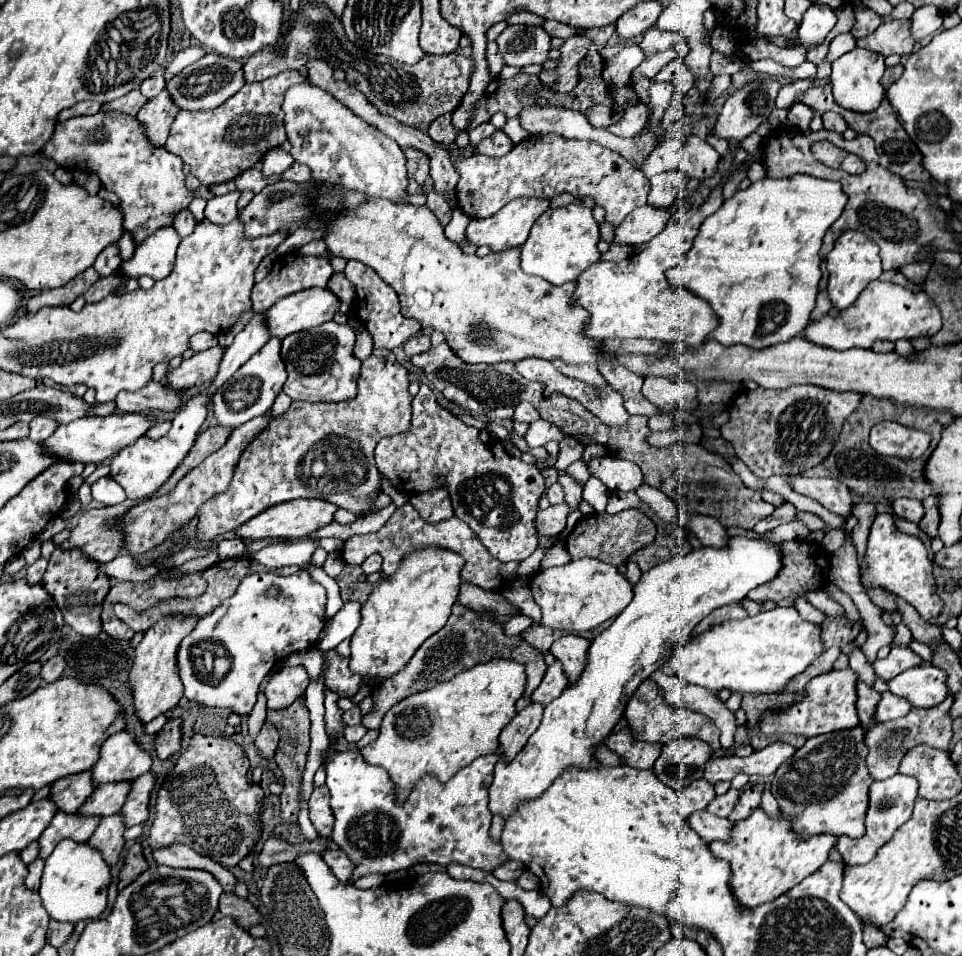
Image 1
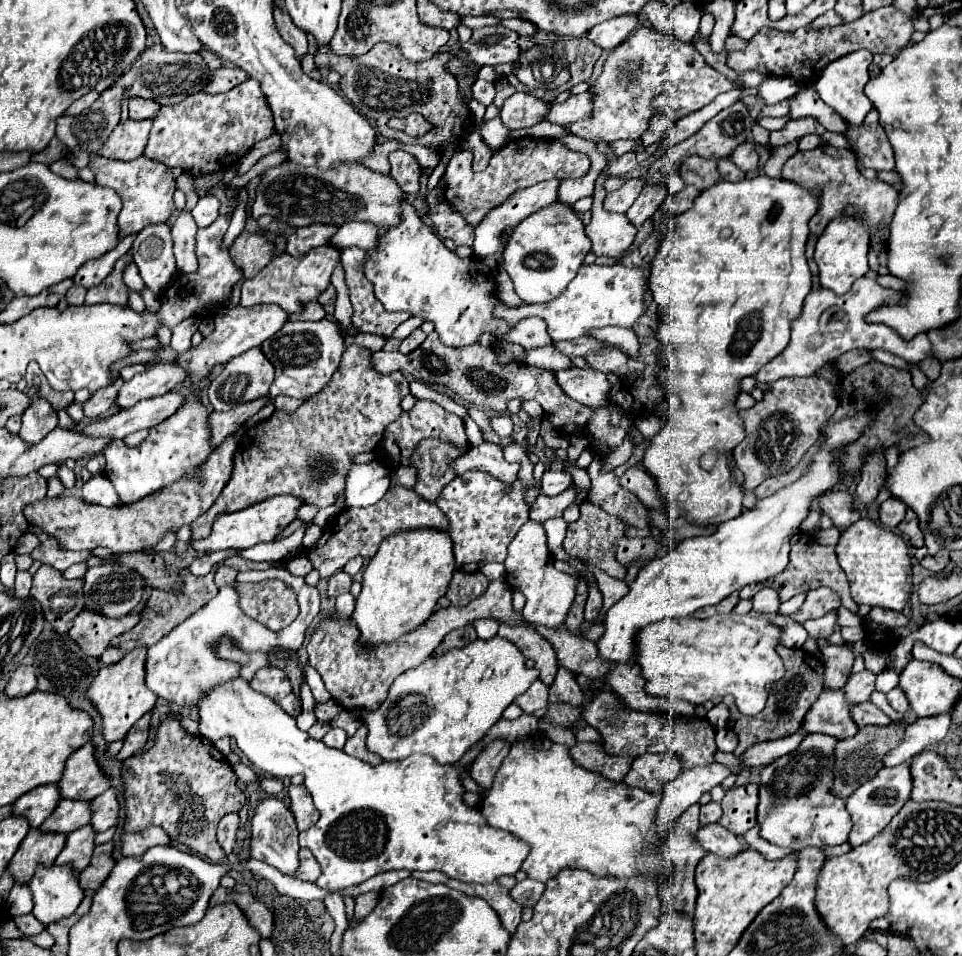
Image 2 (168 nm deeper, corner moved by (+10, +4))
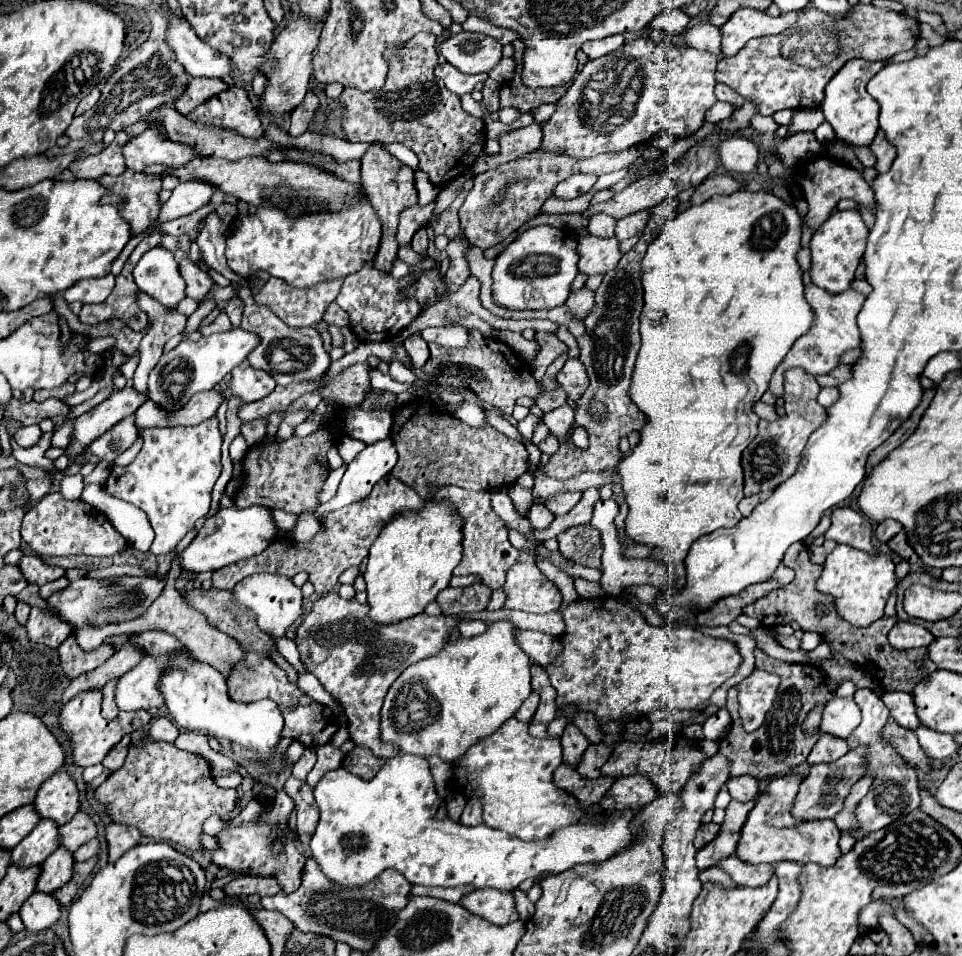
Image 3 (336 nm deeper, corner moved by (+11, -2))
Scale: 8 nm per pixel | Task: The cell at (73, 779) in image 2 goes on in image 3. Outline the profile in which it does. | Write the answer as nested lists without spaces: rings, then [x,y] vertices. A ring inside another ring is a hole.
[[[67,768],[55,772],[47,782],[43,782],[33,804],[41,818],[51,818],[59,826],[67,824],[81,808],[73,774]]]

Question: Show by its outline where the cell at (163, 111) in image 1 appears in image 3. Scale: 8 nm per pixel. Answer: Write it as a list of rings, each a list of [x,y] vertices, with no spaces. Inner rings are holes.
[[[117,132],[115,140],[105,146],[103,152],[91,154],[85,158],[79,158],[69,164],[69,170],[77,178],[91,178],[97,180],[101,174],[111,174],[119,176],[125,170],[125,156],[123,156],[123,146],[131,140],[127,132]]]

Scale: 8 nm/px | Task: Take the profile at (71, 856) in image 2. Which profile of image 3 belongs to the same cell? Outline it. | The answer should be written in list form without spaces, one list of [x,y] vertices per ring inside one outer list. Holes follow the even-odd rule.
[[[57,848],[45,862],[43,862],[43,870],[41,876],[37,880],[37,890],[41,892],[53,892],[57,888],[61,888],[63,884],[67,884],[73,876],[73,866],[75,866],[75,858],[67,848]]]

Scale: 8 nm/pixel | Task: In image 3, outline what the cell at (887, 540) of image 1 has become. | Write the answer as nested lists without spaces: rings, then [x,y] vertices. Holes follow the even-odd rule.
[[[839,544],[827,556],[821,578],[817,580],[819,590],[825,594],[831,594],[835,598],[837,612],[855,626],[869,626],[871,622],[879,620],[883,616],[883,608],[897,584],[899,584],[899,580],[895,576],[895,562],[889,554],[883,554],[883,552],[869,554],[869,552],[851,548],[847,544]]]

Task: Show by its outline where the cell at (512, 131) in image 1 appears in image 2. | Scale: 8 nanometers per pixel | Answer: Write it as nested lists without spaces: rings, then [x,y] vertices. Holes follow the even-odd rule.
[[[498,116],[492,120],[482,120],[482,124],[480,124],[480,138],[490,148],[500,148],[506,142],[508,132],[510,130],[502,124],[502,120]]]

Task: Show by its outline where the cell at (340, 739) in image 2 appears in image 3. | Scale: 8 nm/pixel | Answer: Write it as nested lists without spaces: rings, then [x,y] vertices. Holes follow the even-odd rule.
[[[327,742],[323,746],[317,746],[315,752],[317,752],[317,764],[313,766],[313,770],[306,777],[306,782],[311,788],[319,782],[319,776],[323,776],[325,770],[339,768],[341,760],[343,760],[343,752],[339,748],[335,748],[331,742]]]

